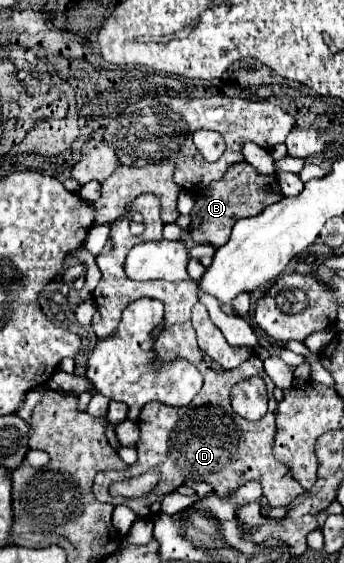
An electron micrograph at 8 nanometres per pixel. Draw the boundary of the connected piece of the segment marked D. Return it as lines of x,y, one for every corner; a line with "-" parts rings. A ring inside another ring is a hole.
180,323
180,325
172,325
172,327
168,327
168,329
164,329
164,331
162,331
162,333
160,333
160,337
158,337
158,339
156,339
156,341
154,341
154,350
155,350
156,355
157,355
157,359
153,363
154,368
162,367
165,364
173,361
177,357
188,359
188,361
190,361
190,363
194,363
194,365
196,365
196,367
198,367
198,371
200,371
200,373
202,373
202,375
204,375
204,387
202,387
202,391
200,391
200,393
198,393
198,395
196,395
196,397
194,397
194,399
192,399
192,411
188,411
188,407
166,407
166,405
164,405
164,403
158,403
158,401
152,401
152,403
146,403
146,405
144,405
144,407
142,407
142,413
140,413
140,417
138,417
138,421
140,421
140,451
138,451
138,461
136,461
136,463
134,463
134,465
132,465
132,467
130,467
130,469
128,469
128,471
108,471
108,473
100,473
100,475
96,475
96,479
94,479
94,495
96,495
96,499
98,499
98,501
104,501
104,503
110,503
110,505
128,505
128,507
130,507
130,509
132,509
132,511
134,511
134,513
136,513
136,515
138,515
138,517
154,517
154,515
156,515
156,513
158,513
158,511
160,511
160,501
162,501
162,497
164,497
164,495
168,495
168,493
170,493
170,491
174,491
174,489
176,489
176,487
178,487
178,485
182,485
182,483
184,483
184,481
186,481
186,479
192,479
192,481
206,481
206,483
210,483
210,485
212,485
212,487
214,487
214,493
218,493
218,495
220,495
220,497
224,497
224,495
228,495
228,493
230,493
230,491
234,491
234,489
236,489
236,487
238,487
238,485
242,485
242,483
246,483
246,481
260,481
260,483
262,483
262,489
264,489
264,497
266,497
266,499
268,499
268,503
270,503
270,505
272,505
272,507
282,507
282,505
288,505
288,503
292,503
292,501
294,501
294,499
296,499
296,497
298,497
298,495
302,495
302,493
304,493
304,489
302,489
302,487
300,487
300,483
298,483
298,481
296,481
296,479
294,479
294,477
292,477
292,471
290,471
290,469
288,469
288,467
286,467
286,465
284,465
284,463
280,463
280,461
278,461
278,459
276,459
276,457
274,457
274,455
272,455
272,445
274,445
274,433
276,433
276,427
274,427
274,413
272,413
272,409
274,409
274,407
276,407
276,401
274,401
274,397
272,397
272,391
274,391
274,383
272,383
272,379
270,379
270,377
268,377
268,375
266,375
266,373
264,373
264,367
262,367
262,361
260,361
260,359
258,359
258,357
256,357
256,355
254,355
254,361
252,361
252,359
250,359
250,361
246,361
246,363
244,363
244,365
242,365
242,367
238,367
238,369
232,369
232,371
226,371
226,373
216,373
216,371
212,371
212,369
210,369
210,367
206,367
206,363
204,363
204,359
202,359
202,353
200,353
200,349
198,349
198,345
196,345
196,333
194,333
194,327
192,327
192,325
190,325
190,323
-
250,375
258,375
258,377
262,377
262,379
264,379
264,381
266,381
266,387
268,387
268,395
270,395
270,407
272,407
272,409
268,409
268,413
266,413
266,415
264,415
264,417
262,417
262,419
258,419
258,421
248,421
248,419
244,419
244,417
240,417
240,415
236,415
236,413
234,413
234,411
232,411
232,405
230,405
230,389
232,389
232,387
234,387
234,385
236,385
236,383
240,383
240,381
244,381
244,379
246,379
246,377
250,377
-
148,469
158,469
158,471
160,471
160,475
162,475
162,479
160,479
160,483
158,483
158,485
156,485
156,487
154,487
154,489
152,489
152,491
150,491
150,493
148,493
148,495
144,495
144,497
136,497
136,499
124,499
124,497
112,497
112,495
106,495
106,489
108,489
108,487
110,487
110,485
112,485
112,483
114,483
114,481
122,481
122,479
126,479
126,477
134,477
134,475
140,475
140,473
146,473
146,471
148,471

